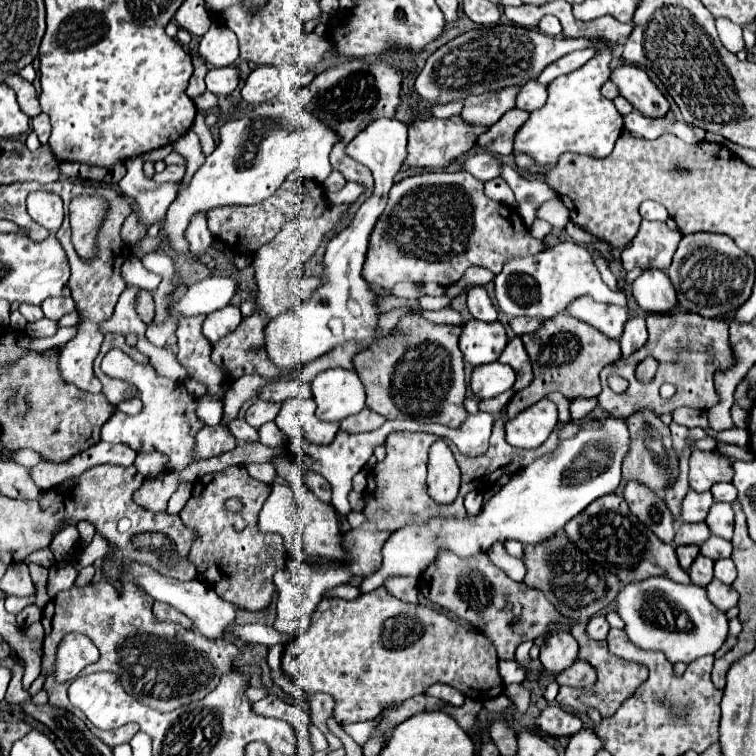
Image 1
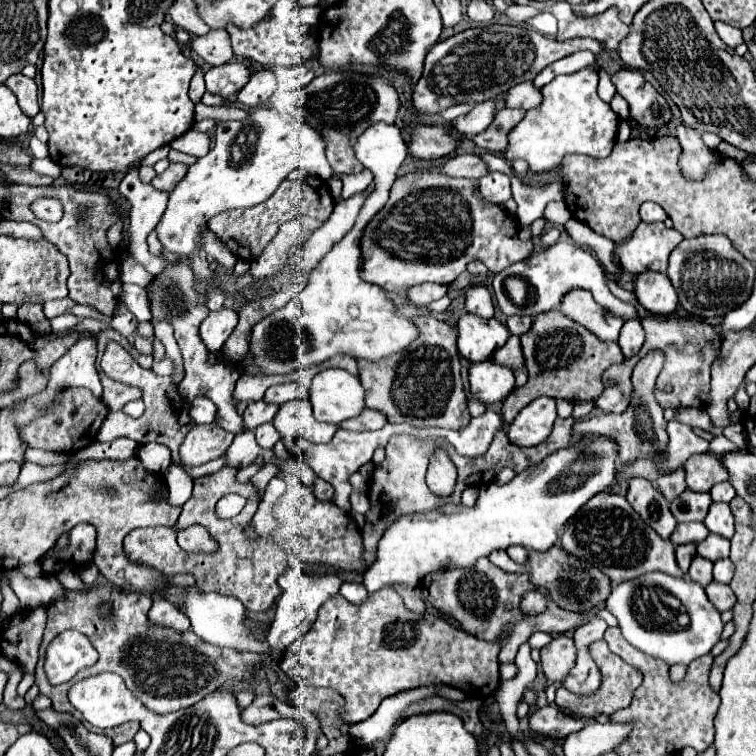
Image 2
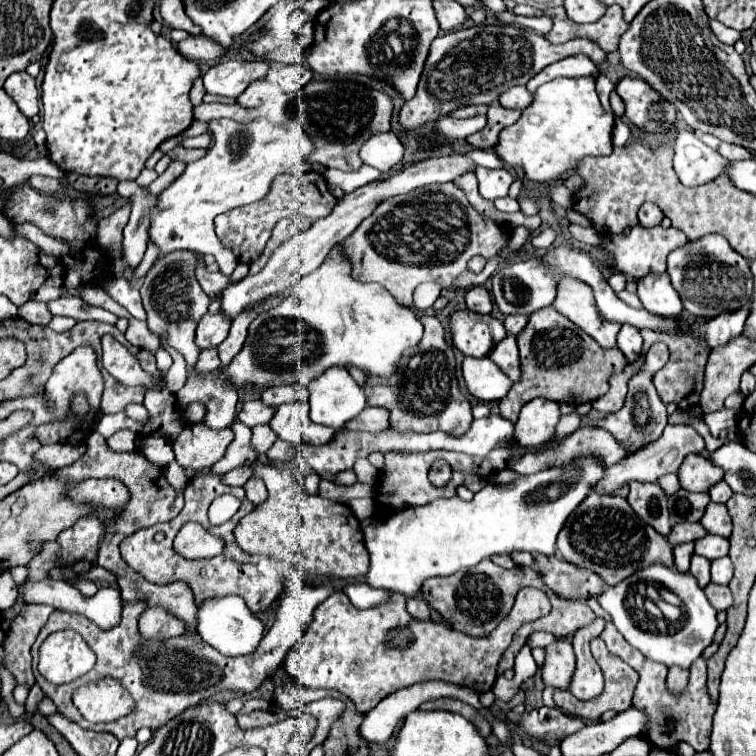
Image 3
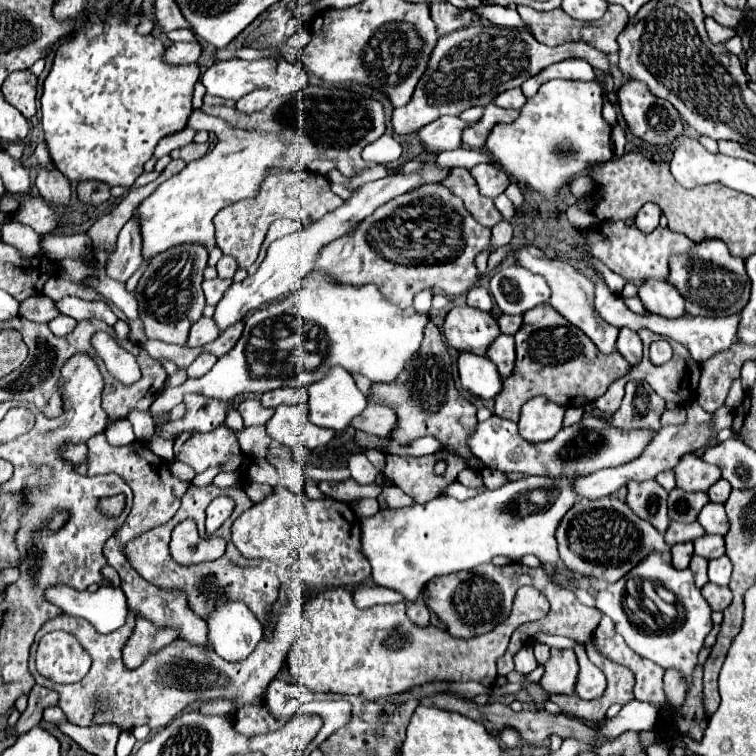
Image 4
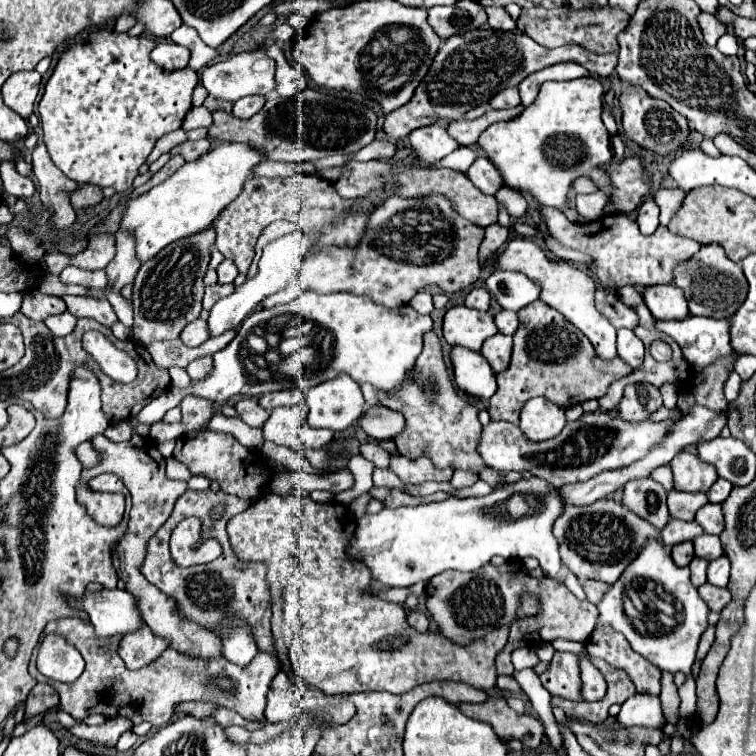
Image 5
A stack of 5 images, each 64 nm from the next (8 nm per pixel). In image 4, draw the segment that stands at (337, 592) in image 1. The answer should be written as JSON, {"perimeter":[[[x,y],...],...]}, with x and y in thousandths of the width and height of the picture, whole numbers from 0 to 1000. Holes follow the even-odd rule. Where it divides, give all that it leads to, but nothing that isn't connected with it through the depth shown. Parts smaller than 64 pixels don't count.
{"perimeter":[[[495,775],[495,778],[474,778],[468,783],[468,796],[474,799],[474,804],[484,804],[484,802],[495,802],[495,799],[516,799],[516,796],[532,796],[534,791],[529,788],[529,783],[524,780],[513,780],[505,775]]]}

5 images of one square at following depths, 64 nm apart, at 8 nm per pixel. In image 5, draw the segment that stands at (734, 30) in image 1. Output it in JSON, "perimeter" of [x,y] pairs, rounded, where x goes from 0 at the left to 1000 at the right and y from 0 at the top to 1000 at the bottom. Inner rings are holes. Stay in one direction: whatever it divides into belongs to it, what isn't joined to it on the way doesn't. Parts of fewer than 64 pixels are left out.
{"perimeter":[[[926,19],[923,21],[923,32],[926,32],[926,40],[929,40],[929,45],[931,45],[931,56],[937,58],[937,61],[944,61],[947,58],[947,53],[960,42],[960,34],[955,32],[955,29],[950,29],[942,19]]]}

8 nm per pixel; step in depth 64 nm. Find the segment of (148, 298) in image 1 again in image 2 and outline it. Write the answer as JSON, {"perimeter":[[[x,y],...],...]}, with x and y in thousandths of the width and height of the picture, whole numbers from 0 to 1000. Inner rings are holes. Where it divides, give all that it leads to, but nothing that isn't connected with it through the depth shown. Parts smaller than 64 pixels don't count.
{"perimeter":[[[161,376],[159,381],[159,399],[167,402],[167,407],[183,421],[183,426],[196,426],[201,421],[196,407],[196,392],[188,378],[180,376]]]}

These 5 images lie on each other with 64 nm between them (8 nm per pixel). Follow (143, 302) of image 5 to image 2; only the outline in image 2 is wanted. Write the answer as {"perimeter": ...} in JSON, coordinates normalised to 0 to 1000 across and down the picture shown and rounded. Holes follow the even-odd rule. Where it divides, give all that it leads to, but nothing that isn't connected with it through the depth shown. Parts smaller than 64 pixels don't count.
{"perimeter":[[[249,341],[243,344],[233,344],[233,347],[222,347],[217,360],[212,360],[212,365],[206,365],[196,384],[196,397],[198,397],[198,413],[201,413],[201,423],[198,429],[209,429],[212,423],[222,423],[230,434],[230,447],[238,458],[241,471],[246,474],[246,497],[241,503],[241,508],[235,511],[238,524],[243,524],[246,532],[254,532],[262,524],[272,524],[286,534],[286,556],[283,561],[304,569],[307,574],[315,574],[323,569],[323,558],[312,545],[310,537],[310,511],[312,503],[317,497],[317,492],[310,484],[302,481],[283,481],[278,484],[272,479],[275,463],[267,455],[265,444],[262,444],[262,431],[270,423],[270,418],[275,418],[275,407],[272,407],[272,397],[270,392],[259,384],[257,378],[257,365],[254,365],[254,349]]]}

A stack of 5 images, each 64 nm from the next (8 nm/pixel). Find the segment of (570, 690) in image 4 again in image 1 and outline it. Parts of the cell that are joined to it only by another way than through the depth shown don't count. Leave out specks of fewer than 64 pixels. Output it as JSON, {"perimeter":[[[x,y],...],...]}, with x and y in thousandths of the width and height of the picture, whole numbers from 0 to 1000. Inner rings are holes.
{"perimeter":[[[735,833],[722,844],[722,852],[714,854],[714,876],[720,881],[722,889],[728,889],[730,894],[738,894],[741,889],[746,889],[759,873],[765,870],[765,849],[759,847],[757,839],[751,839],[749,833]]]}

